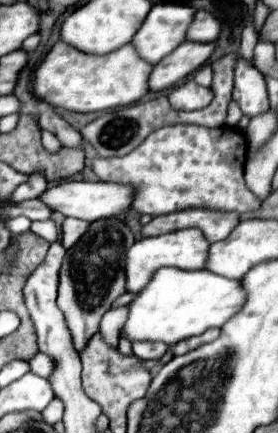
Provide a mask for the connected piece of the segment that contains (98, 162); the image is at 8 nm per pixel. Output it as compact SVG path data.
M169 125L157 129L125 157L95 157L93 171L101 181L131 185L135 189L131 209L147 215L169 215L183 209L235 211L239 215L253 213L261 207L243 181L243 165L247 159L245 137L241 131L199 129L195 125Z

